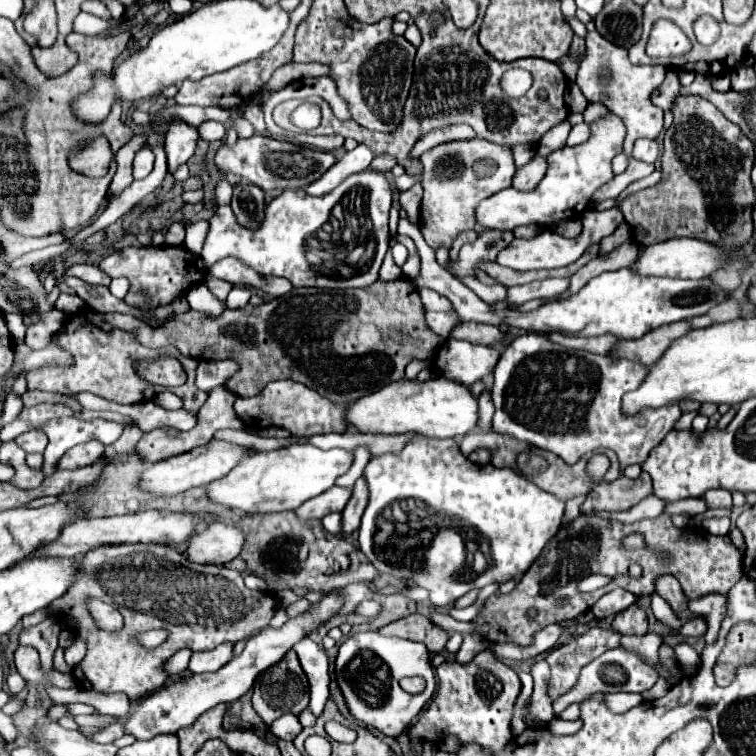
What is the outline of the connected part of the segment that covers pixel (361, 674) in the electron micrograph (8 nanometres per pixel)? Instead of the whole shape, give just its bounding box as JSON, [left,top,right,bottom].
[335,631,435,737]

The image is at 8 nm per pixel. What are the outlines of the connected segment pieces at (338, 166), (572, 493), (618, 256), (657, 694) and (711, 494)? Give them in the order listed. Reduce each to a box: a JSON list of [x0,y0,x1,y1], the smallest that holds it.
[[305,145,373,195],[539,451,595,501],[571,241,639,293],[642,677,670,701],[705,489,731,507]]

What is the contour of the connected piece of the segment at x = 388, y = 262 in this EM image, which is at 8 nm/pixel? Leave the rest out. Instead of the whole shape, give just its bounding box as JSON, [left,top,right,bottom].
[379,253,403,281]

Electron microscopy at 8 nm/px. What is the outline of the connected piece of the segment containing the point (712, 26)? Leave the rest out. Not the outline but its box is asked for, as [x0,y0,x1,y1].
[695,17,717,45]

